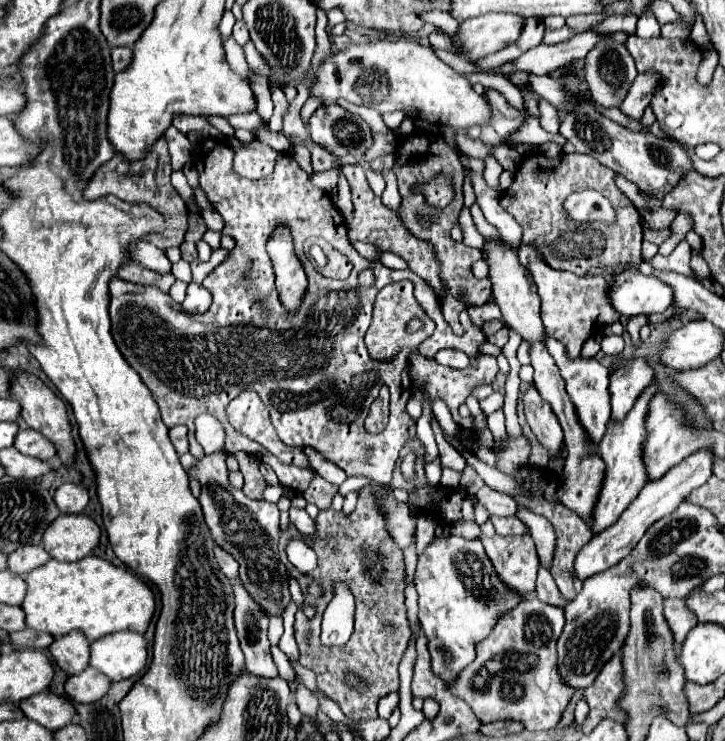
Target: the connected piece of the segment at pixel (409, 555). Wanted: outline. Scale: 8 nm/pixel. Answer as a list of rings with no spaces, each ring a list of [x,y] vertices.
[[[414,546],[406,548],[404,556],[406,556],[406,574],[408,574],[408,580],[414,584],[414,572],[416,572],[416,564],[418,564],[418,556],[414,552]]]

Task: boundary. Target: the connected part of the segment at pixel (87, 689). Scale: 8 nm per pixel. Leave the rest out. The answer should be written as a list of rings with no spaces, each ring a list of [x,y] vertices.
[[[86,668],[84,672],[70,676],[66,682],[66,694],[76,702],[96,702],[110,690],[110,678],[106,678],[96,668]]]

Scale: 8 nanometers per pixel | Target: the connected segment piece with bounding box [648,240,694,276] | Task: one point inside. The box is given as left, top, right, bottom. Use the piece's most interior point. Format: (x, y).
(679, 260)

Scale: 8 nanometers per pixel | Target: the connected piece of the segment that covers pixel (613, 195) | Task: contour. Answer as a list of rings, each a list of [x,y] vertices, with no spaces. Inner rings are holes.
[[[542,154],[526,156],[514,176],[512,186],[502,194],[500,204],[522,226],[522,244],[536,246],[544,262],[554,270],[570,270],[576,276],[586,276],[590,268],[614,268],[618,264],[634,266],[642,262],[640,256],[642,218],[634,208],[634,204],[614,184],[614,172],[588,154],[560,154],[556,158],[546,158]],[[588,188],[602,192],[614,204],[614,210],[618,212],[618,224],[614,224],[614,228],[606,228],[606,224],[574,224],[570,220],[562,220],[562,200],[566,200],[566,196],[572,192],[580,192]]]

